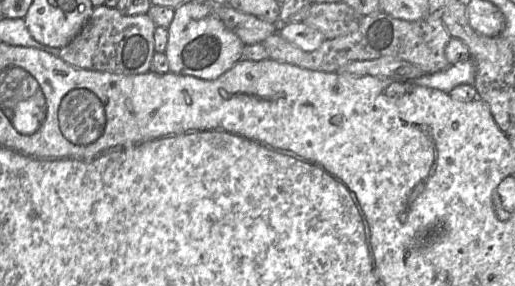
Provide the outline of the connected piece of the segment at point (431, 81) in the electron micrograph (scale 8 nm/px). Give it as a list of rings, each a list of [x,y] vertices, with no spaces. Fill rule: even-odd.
[[[469,57],[466,60],[448,66],[446,69],[433,73],[425,74],[413,80],[400,80],[441,90],[449,93],[454,87],[460,84],[475,83],[476,66],[474,61]]]

